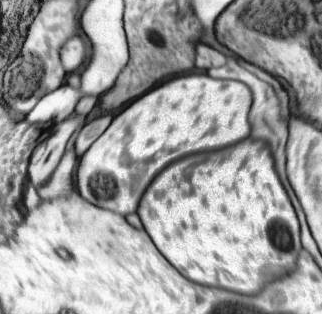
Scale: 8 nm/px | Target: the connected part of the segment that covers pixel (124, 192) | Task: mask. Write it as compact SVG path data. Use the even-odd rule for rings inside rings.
M189 73L173 77L159 87L147 91L129 107L125 107L107 127L107 131L85 151L81 157L81 165L77 171L77 189L97 207L117 211L121 215L129 215L137 211L139 199L145 193L147 185L161 173L167 165L177 159L183 159L193 153L217 151L247 139L251 133L251 125L247 121L251 109L251 91L241 81L221 81L213 79L207 73Z

